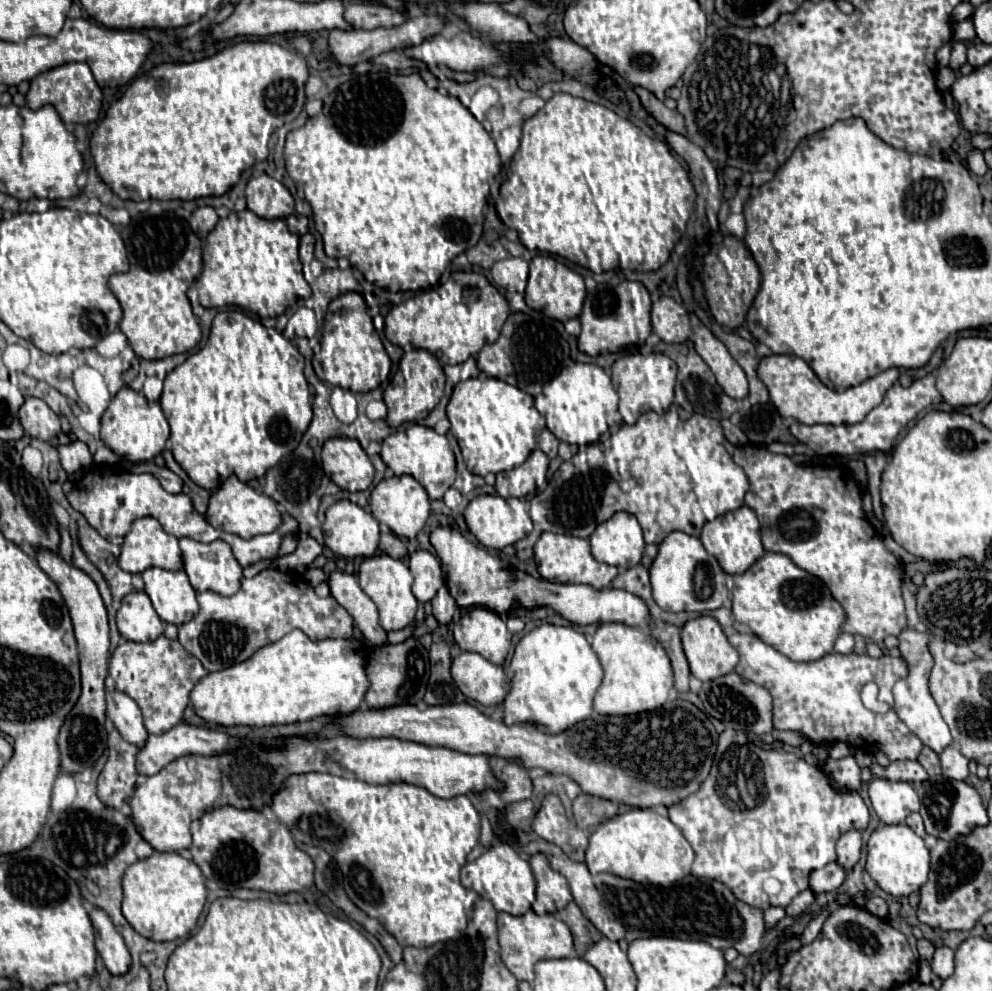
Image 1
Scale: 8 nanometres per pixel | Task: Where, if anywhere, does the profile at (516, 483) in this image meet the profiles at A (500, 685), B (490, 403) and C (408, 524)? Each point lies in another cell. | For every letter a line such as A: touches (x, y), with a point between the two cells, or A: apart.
A: apart
B: touches (517, 465)
C: apart

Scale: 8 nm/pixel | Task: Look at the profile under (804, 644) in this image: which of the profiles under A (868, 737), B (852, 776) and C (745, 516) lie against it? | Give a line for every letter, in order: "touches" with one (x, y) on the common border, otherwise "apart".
A: touches (783, 653)
B: apart
C: touches (749, 567)

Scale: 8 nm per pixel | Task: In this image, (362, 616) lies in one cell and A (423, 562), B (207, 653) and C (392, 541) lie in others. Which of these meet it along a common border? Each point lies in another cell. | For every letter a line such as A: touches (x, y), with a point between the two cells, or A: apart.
A: apart
B: touches (344, 609)
C: apart

